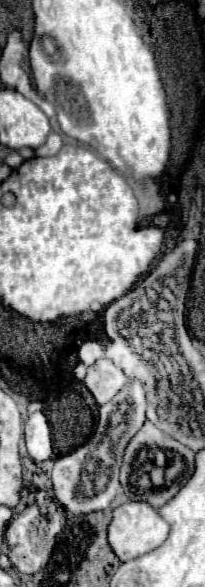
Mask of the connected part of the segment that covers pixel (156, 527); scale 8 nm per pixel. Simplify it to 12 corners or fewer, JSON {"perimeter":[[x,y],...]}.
{"perimeter":[[146,501],[114,509],[108,543],[120,561],[158,549],[170,525]]}

